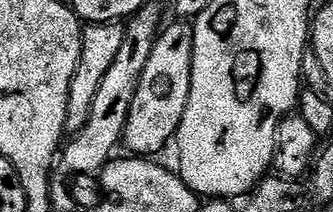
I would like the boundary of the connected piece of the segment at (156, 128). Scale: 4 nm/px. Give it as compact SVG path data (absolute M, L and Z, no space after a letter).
M173 20L161 28L154 51L150 51L150 63L146 63L146 71L142 71L142 79L139 80L124 128L124 147L138 157L156 155L152 153L158 152L167 141L169 144L175 138L186 111L192 78L194 35L192 25L187 20Z

